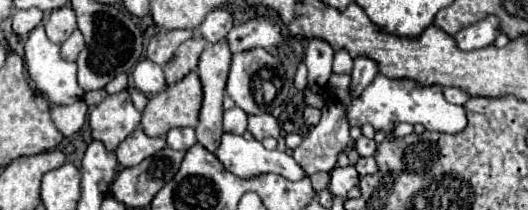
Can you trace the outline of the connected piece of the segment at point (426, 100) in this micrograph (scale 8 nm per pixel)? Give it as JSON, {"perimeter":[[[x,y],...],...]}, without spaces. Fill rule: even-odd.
{"perimeter":[[[331,73],[327,81],[327,89],[331,89],[333,99],[345,107],[345,115],[349,125],[361,127],[365,123],[373,125],[375,131],[393,131],[399,123],[411,123],[417,125],[421,123],[429,131],[439,131],[439,133],[459,133],[467,125],[465,109],[461,105],[451,105],[443,97],[443,87],[441,85],[419,85],[417,81],[411,79],[389,79],[381,73],[375,75],[373,83],[363,89],[359,97],[353,97],[351,93],[351,75],[343,73]]]}

